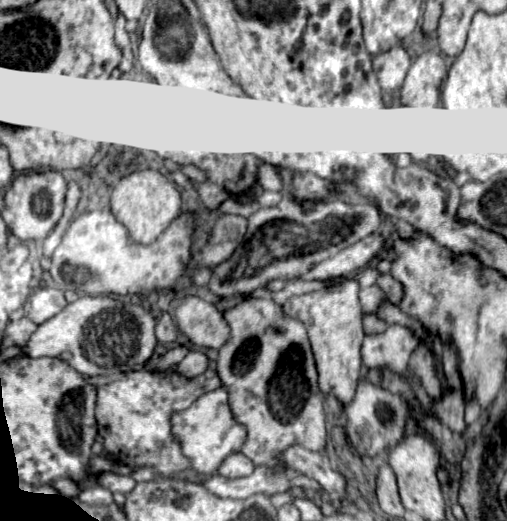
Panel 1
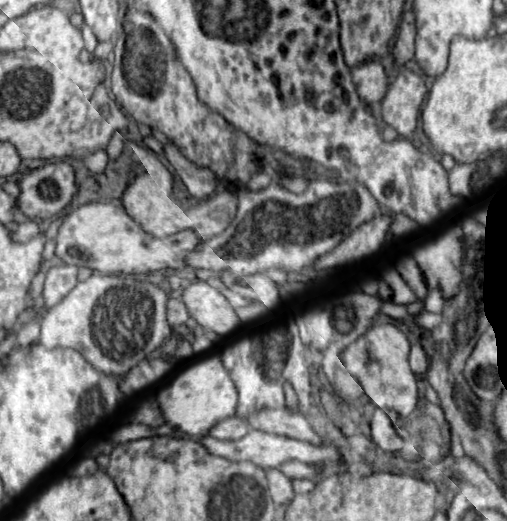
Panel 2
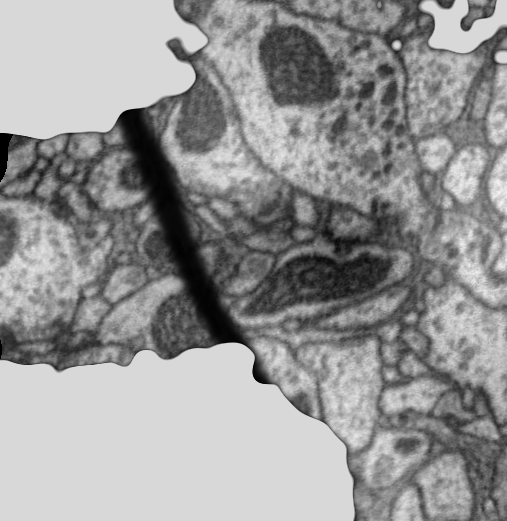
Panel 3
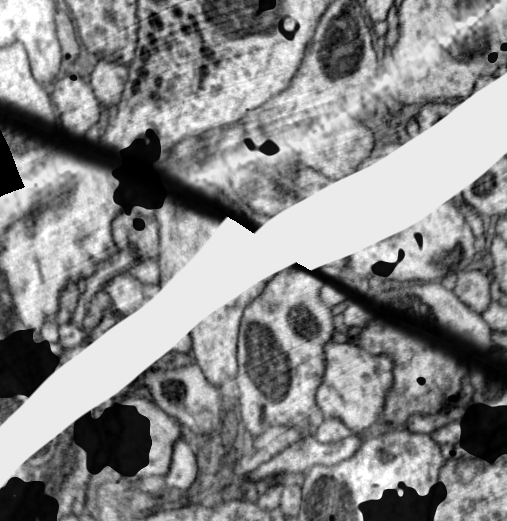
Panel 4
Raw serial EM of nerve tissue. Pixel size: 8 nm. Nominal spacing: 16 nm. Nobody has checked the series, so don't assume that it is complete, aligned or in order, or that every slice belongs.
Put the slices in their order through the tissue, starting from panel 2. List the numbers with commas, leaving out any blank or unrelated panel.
2, 4, 1, 3

